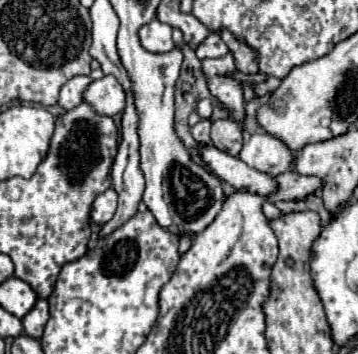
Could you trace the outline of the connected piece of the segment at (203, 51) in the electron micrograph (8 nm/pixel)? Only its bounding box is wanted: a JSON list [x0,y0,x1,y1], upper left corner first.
[197,33,229,59]

